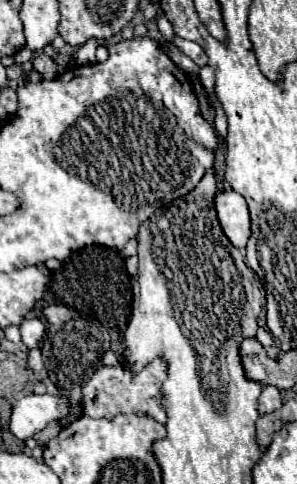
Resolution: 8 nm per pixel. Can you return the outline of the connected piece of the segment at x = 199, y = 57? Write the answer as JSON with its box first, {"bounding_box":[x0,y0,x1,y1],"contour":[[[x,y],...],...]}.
{"bounding_box":[174,38,208,66],"contour":[[[174,38],[174,42],[176,42],[176,46],[178,46],[184,54],[188,54],[192,60],[196,60],[198,66],[206,66],[206,64],[208,64],[206,52],[204,52],[202,46],[198,46],[196,42],[190,42],[190,40],[184,40],[184,38]]]}

